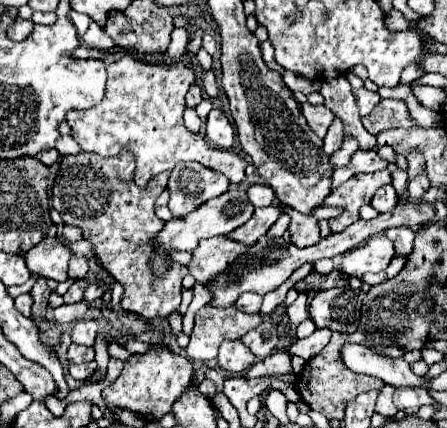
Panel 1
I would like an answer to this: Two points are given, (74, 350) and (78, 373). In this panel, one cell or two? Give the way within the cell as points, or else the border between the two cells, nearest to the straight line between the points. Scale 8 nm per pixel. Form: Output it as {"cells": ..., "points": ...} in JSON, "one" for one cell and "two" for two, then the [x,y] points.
{"cells":"two","points":[[71,363],[82,364],[94,361]]}

